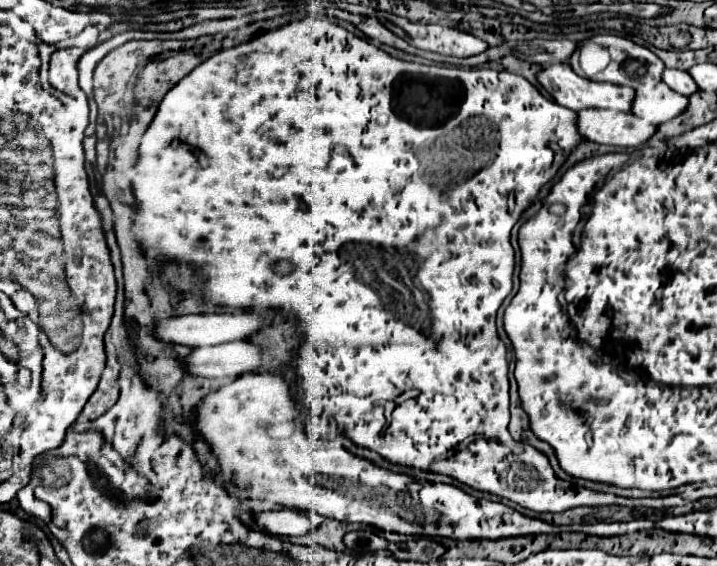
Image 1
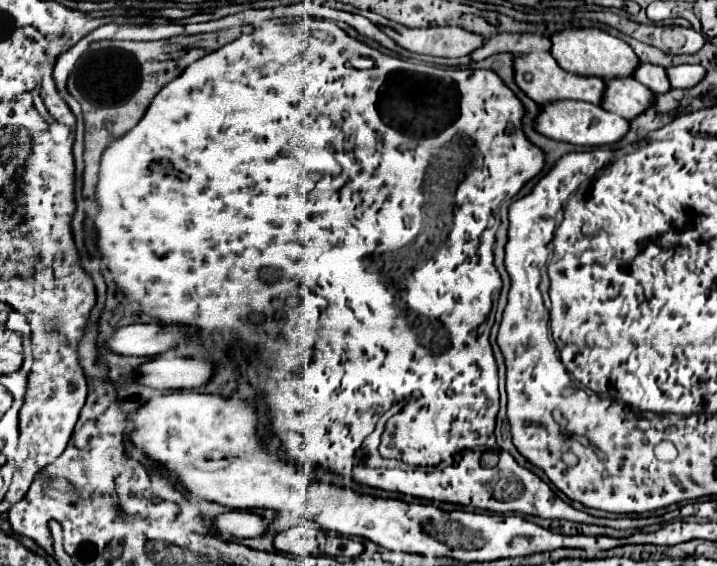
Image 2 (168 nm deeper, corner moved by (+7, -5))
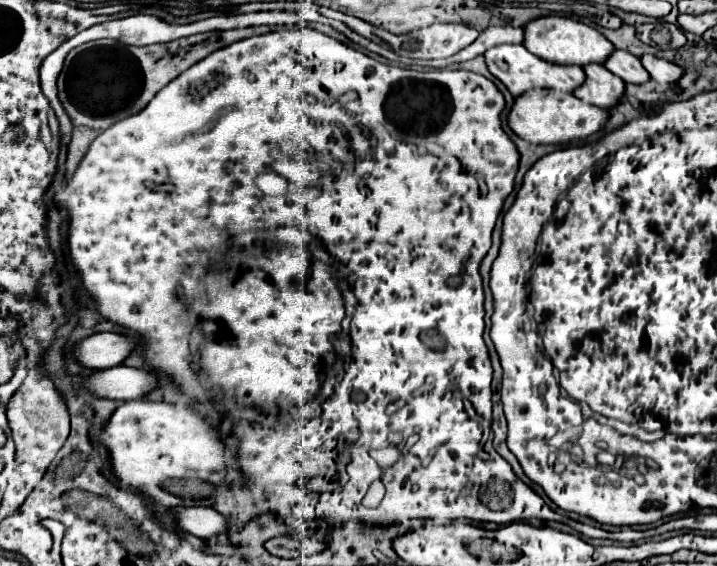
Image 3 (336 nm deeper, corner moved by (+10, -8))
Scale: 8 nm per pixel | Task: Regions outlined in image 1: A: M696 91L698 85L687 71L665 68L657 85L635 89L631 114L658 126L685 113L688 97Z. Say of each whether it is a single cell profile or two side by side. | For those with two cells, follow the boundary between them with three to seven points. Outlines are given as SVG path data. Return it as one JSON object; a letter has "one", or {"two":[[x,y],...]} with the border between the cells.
{"A":{"two":[[661,81],[674,90],[687,97]]}}

